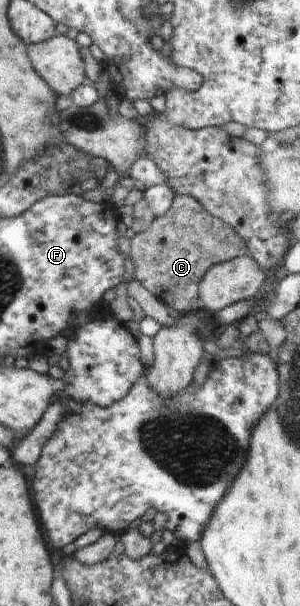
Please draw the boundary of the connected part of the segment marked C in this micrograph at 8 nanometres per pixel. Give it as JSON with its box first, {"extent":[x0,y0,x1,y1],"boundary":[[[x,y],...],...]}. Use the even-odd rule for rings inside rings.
{"extent":[128,194,245,318],"boundary":[[[175,194],[170,209],[156,216],[146,230],[136,233],[131,239],[131,252],[128,257],[134,263],[133,279],[139,281],[152,295],[163,301],[172,317],[180,318],[189,312],[200,311],[197,301],[198,285],[208,269],[231,260],[242,251],[245,251],[243,239],[230,224],[210,215],[195,197]]]}

